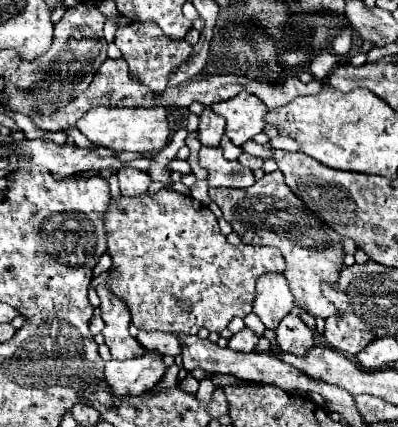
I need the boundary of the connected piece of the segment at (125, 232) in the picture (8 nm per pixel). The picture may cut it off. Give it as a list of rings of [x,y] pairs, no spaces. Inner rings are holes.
[[[163,188],[153,196],[141,194],[135,198],[123,196],[121,200],[111,200],[109,210],[105,214],[105,222],[107,222],[107,252],[113,258],[113,272],[111,272],[111,292],[117,294],[119,298],[123,298],[131,310],[133,316],[133,324],[139,330],[161,330],[161,332],[183,332],[183,334],[197,334],[201,326],[205,328],[213,328],[213,332],[221,332],[223,328],[227,328],[229,320],[233,316],[243,318],[245,314],[251,312],[253,308],[253,300],[255,300],[255,282],[261,274],[265,272],[283,272],[285,270],[285,260],[281,256],[281,252],[273,246],[249,246],[249,244],[241,244],[241,246],[233,246],[227,242],[227,238],[221,234],[219,226],[217,226],[217,218],[215,214],[201,202],[197,202],[191,196],[179,194],[171,188]]]

